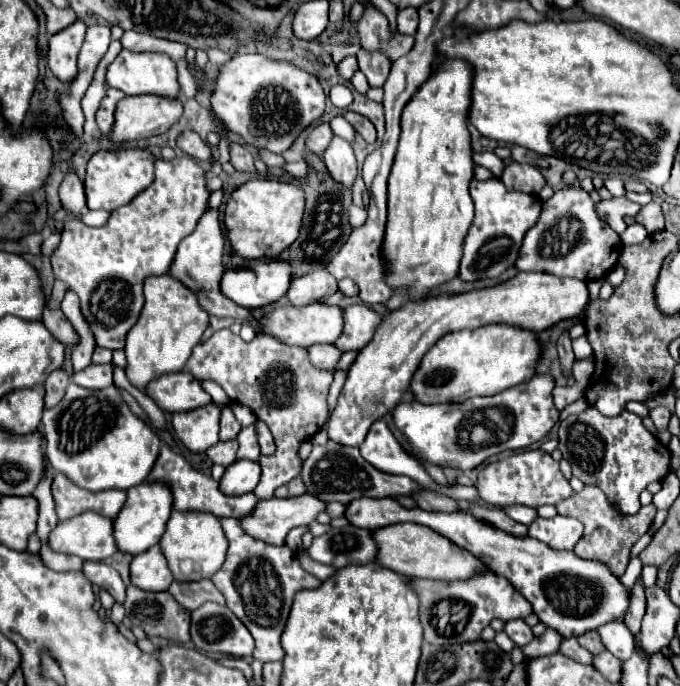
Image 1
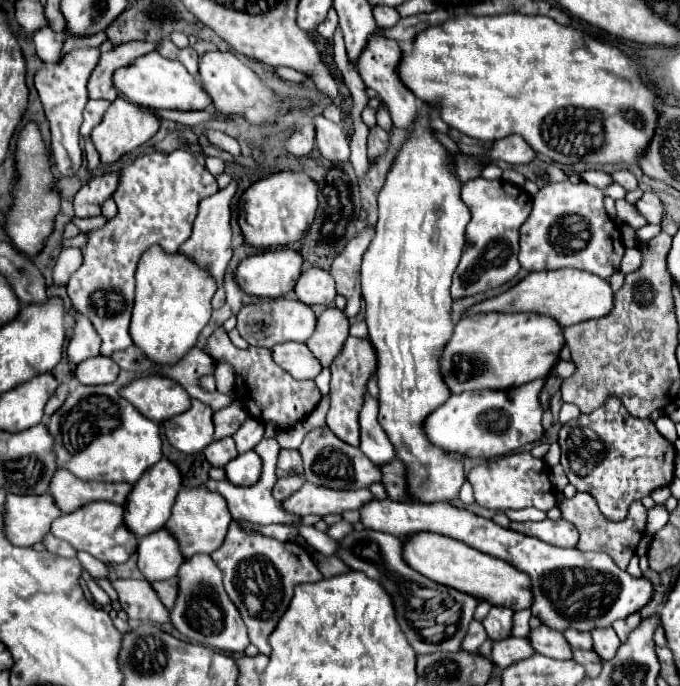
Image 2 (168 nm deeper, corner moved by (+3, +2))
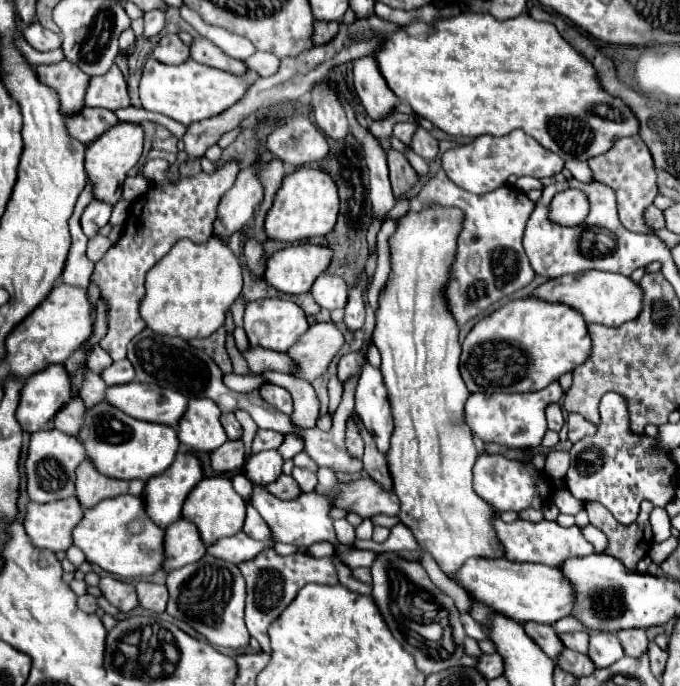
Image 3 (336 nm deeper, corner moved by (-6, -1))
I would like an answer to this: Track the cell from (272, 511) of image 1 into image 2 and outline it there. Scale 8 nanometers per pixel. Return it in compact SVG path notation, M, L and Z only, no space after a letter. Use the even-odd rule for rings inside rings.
M309 482L303 484L299 492L281 502L283 510L293 516L325 516L325 514L341 514L343 510L357 510L361 504L369 502L373 494L369 490L357 492L333 492L329 488L317 488Z

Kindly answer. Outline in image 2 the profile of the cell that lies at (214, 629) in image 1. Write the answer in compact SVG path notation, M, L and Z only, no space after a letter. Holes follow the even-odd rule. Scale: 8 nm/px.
M197 554L185 560L179 568L179 598L171 610L173 626L189 640L201 646L227 650L227 652L245 652L249 646L247 628L237 612L235 604L229 600L221 584L221 572L213 566L211 556Z

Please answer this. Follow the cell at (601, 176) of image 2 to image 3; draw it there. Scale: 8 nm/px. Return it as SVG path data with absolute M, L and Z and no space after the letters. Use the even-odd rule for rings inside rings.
M570 159L570 161L566 161L564 167L572 173L574 179L578 179L578 181L588 181L588 183L590 183L590 169L588 169L588 163L578 161L578 159Z

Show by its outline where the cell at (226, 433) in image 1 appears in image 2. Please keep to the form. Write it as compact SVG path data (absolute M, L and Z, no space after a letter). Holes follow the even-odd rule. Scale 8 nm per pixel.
M233 402L231 406L219 410L213 414L213 424L215 424L215 440L221 440L221 438L227 438L227 436L233 436L239 426L245 422L249 414L245 412L245 408L241 408L241 404Z

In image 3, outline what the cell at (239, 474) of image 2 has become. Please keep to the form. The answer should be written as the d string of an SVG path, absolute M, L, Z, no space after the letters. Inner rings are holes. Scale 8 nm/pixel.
M278 451L254 453L246 463L246 477L254 485L268 485L282 475L282 455Z

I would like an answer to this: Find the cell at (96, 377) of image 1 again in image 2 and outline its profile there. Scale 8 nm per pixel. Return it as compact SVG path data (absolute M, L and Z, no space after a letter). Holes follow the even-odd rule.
M95 356L75 366L75 378L79 384L107 384L119 374L119 366L107 356Z

